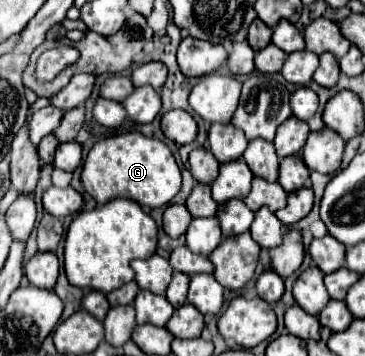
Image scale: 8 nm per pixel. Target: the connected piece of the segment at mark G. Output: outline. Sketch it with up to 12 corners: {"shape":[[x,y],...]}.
{"shape":[[125,132],[93,144],[81,170],[97,204],[159,208],[181,170],[165,142]]}

